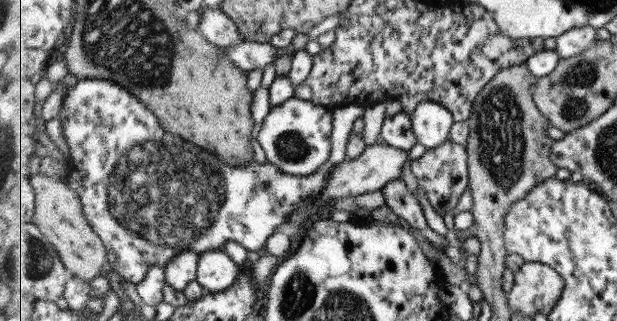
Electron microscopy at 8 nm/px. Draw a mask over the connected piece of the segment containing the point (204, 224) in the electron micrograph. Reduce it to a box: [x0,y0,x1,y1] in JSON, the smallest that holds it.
[59,78,365,286]

